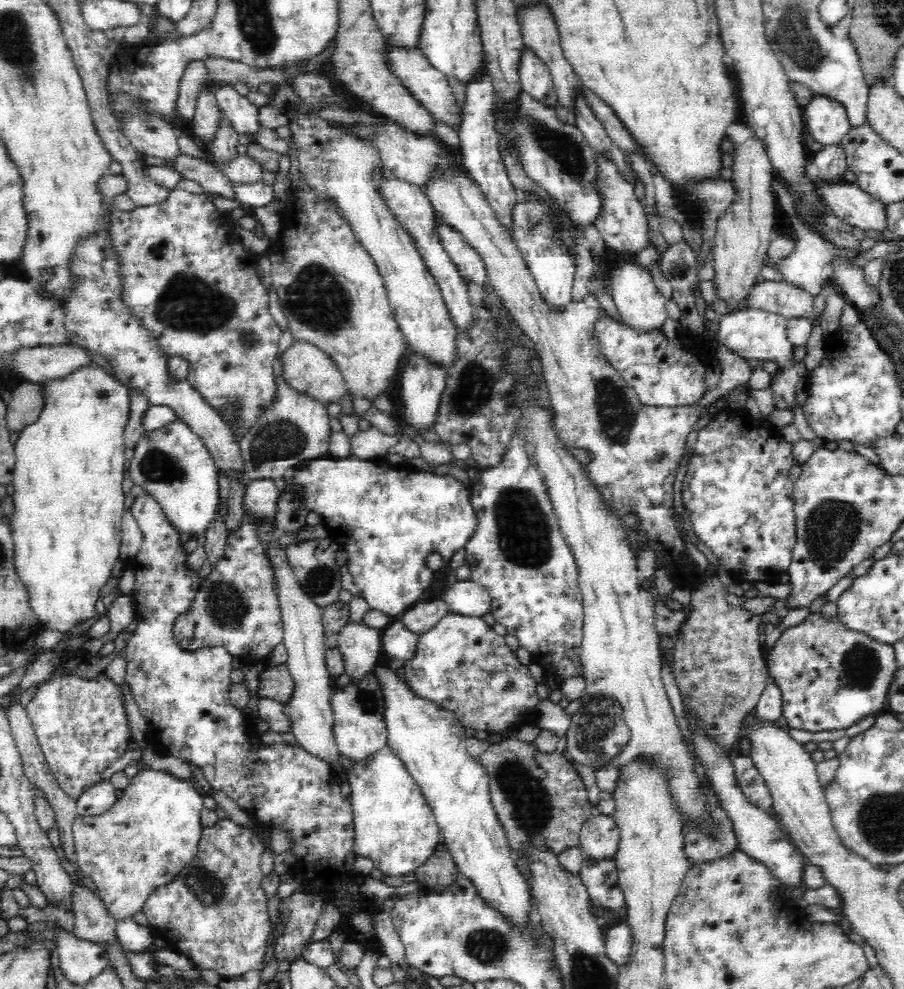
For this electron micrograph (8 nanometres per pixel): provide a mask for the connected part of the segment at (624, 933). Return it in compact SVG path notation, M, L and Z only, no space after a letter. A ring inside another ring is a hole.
M618 921L604 931L607 958L619 968L628 963L633 946L633 935L629 924Z

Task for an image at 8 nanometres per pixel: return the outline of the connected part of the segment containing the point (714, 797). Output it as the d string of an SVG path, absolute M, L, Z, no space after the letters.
M709 778L702 780L705 789L706 806L709 809L710 818L716 823L718 834L716 837L706 837L699 826L683 823L682 834L685 838L685 855L689 863L707 863L717 858L724 858L739 850L739 844L733 829L732 819L719 804L718 795L712 788Z

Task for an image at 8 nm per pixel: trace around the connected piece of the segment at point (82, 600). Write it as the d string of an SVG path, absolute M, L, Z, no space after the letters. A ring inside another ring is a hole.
M92 362L87 364L85 367L79 367L78 370L71 371L70 374L63 376L61 379L53 379L50 382L42 384L43 387L43 411L39 414L39 417L35 419L33 423L30 423L30 426L26 426L25 429L22 429L19 432L19 438L14 444L14 449L16 452L16 464L14 468L14 476L13 476L13 486L14 486L14 515L11 520L11 536L13 539L13 561L14 568L17 571L18 577L22 579L22 582L25 584L26 591L29 594L29 606L33 609L34 614L37 615L38 622L42 623L42 630L53 630L58 631L63 634L68 632L72 632L74 630L76 633L80 630L87 628L94 620L96 620L96 607L98 601L102 600L101 590L108 582L108 578L112 576L112 568L114 568L114 564L119 560L119 550L121 547L121 526L124 515L124 490L122 490L122 483L124 481L124 471L128 468L126 467L126 459L124 457L125 450L125 442L124 442L124 429L126 426L126 422L129 421L129 387L120 381L116 381L112 379L102 368L99 368L96 365L92 365Z

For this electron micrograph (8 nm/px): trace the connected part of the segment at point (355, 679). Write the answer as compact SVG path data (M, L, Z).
M348 623L337 636L337 647L342 653L344 668L350 684L357 684L383 658L382 631L366 623Z

